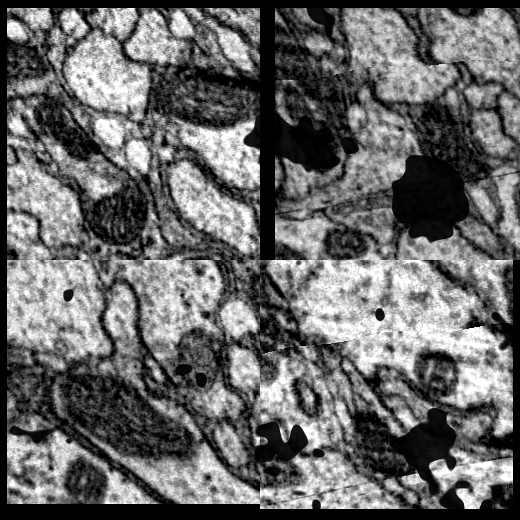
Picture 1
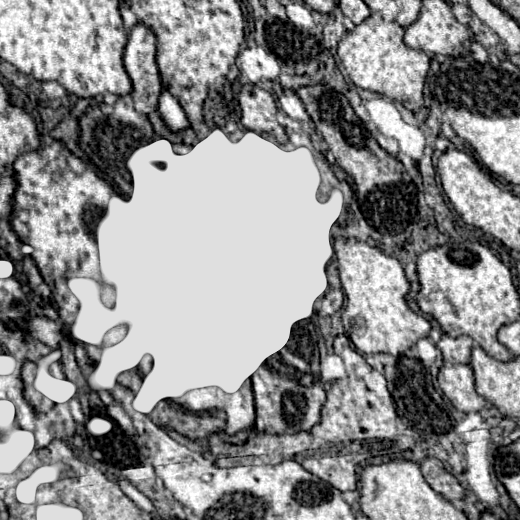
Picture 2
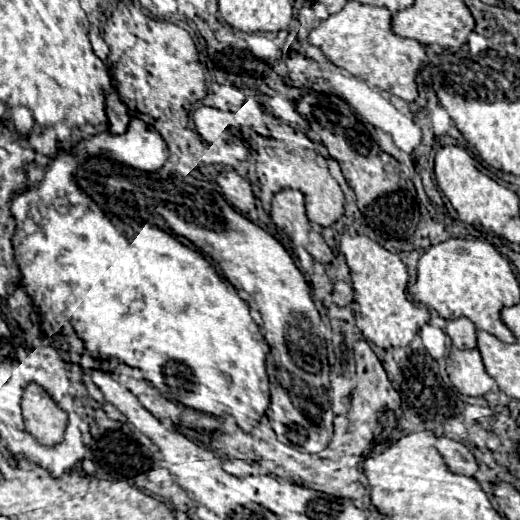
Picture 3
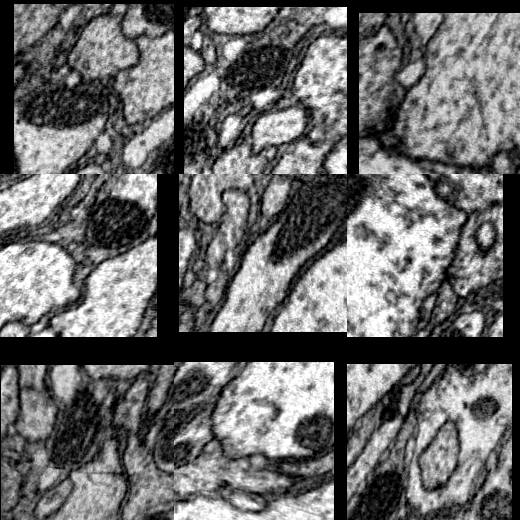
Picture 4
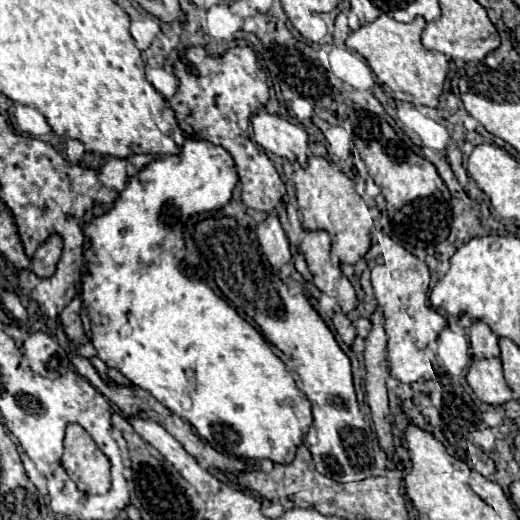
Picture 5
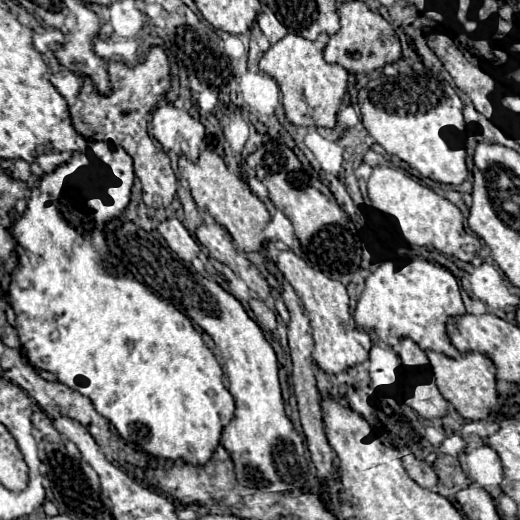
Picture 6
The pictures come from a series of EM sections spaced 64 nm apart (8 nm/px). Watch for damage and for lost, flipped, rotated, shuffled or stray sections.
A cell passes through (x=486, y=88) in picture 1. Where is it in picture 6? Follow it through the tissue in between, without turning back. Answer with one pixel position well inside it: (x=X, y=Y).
(x=415, y=359)

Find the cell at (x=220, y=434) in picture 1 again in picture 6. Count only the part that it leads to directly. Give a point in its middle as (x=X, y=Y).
(x=176, y=236)

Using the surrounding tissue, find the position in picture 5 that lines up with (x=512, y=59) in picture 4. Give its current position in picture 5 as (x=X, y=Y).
(x=58, y=63)

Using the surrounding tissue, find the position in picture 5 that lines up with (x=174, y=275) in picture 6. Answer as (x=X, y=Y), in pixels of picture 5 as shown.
(x=253, y=284)

